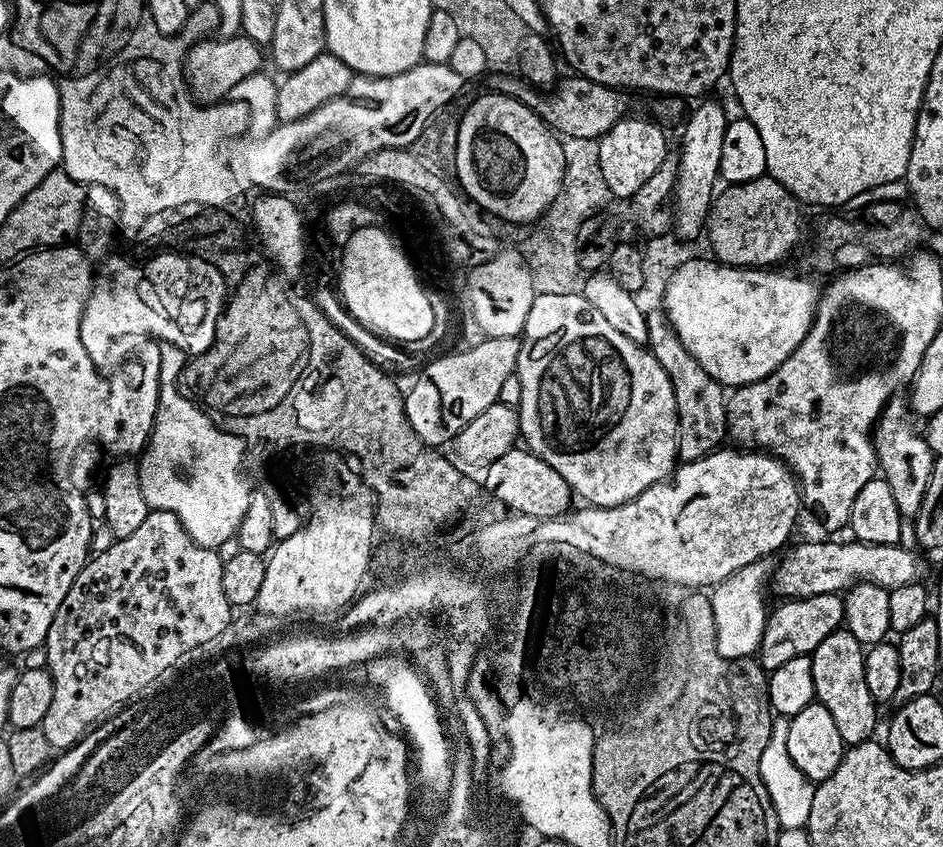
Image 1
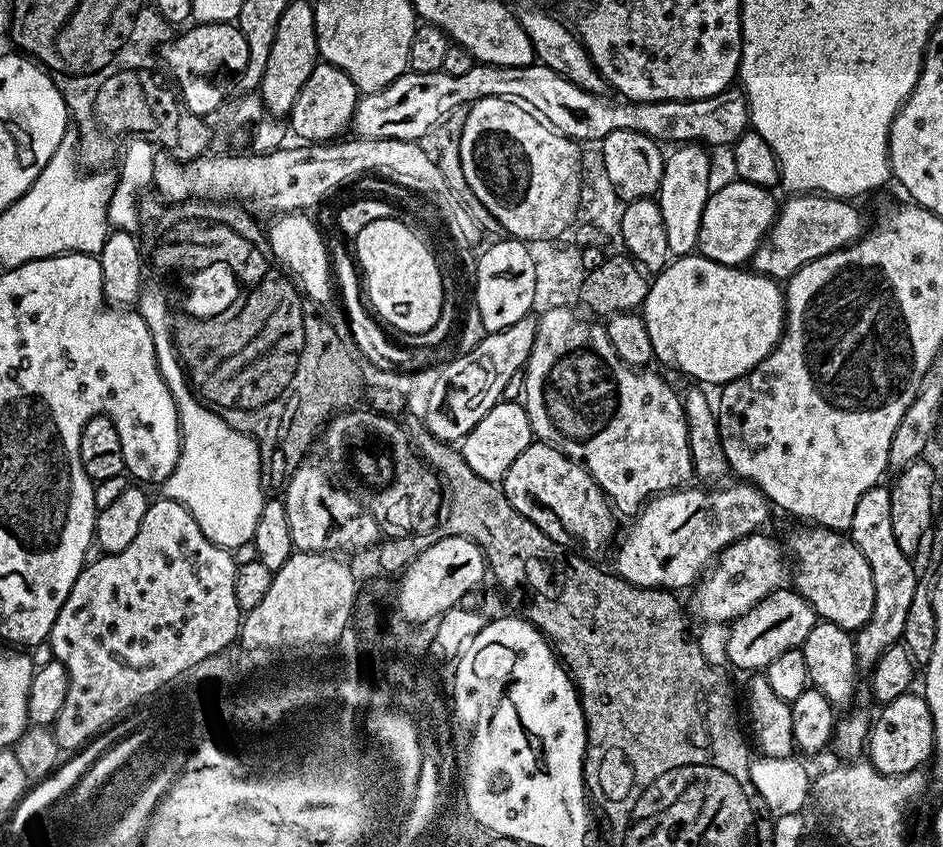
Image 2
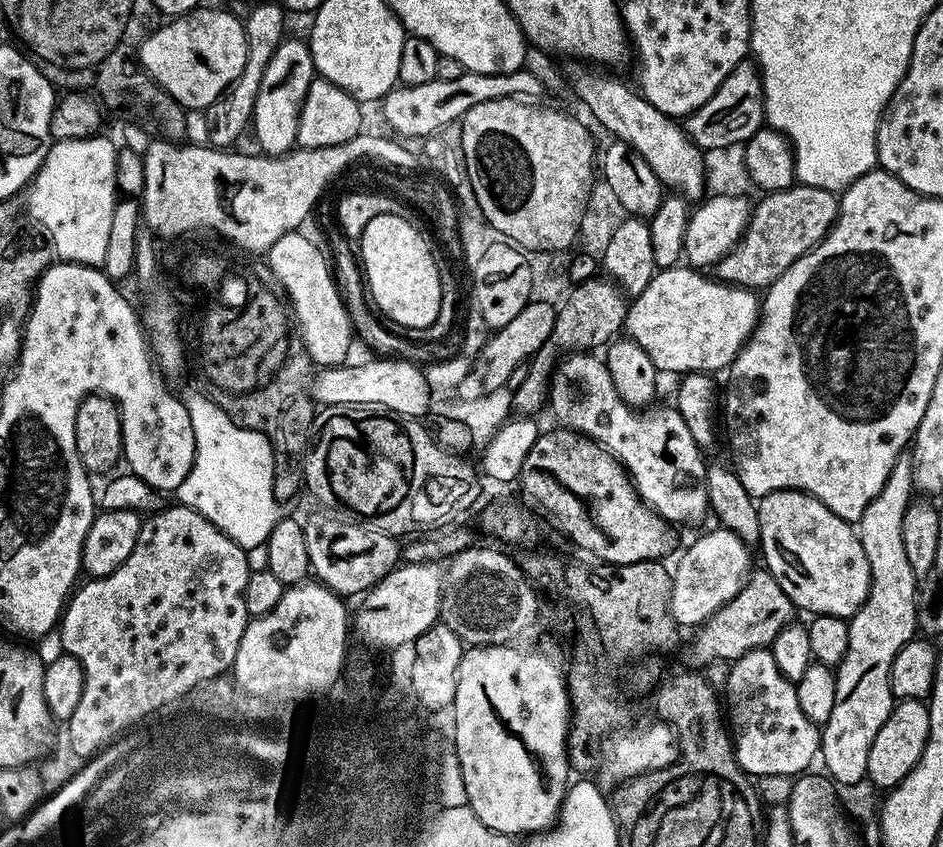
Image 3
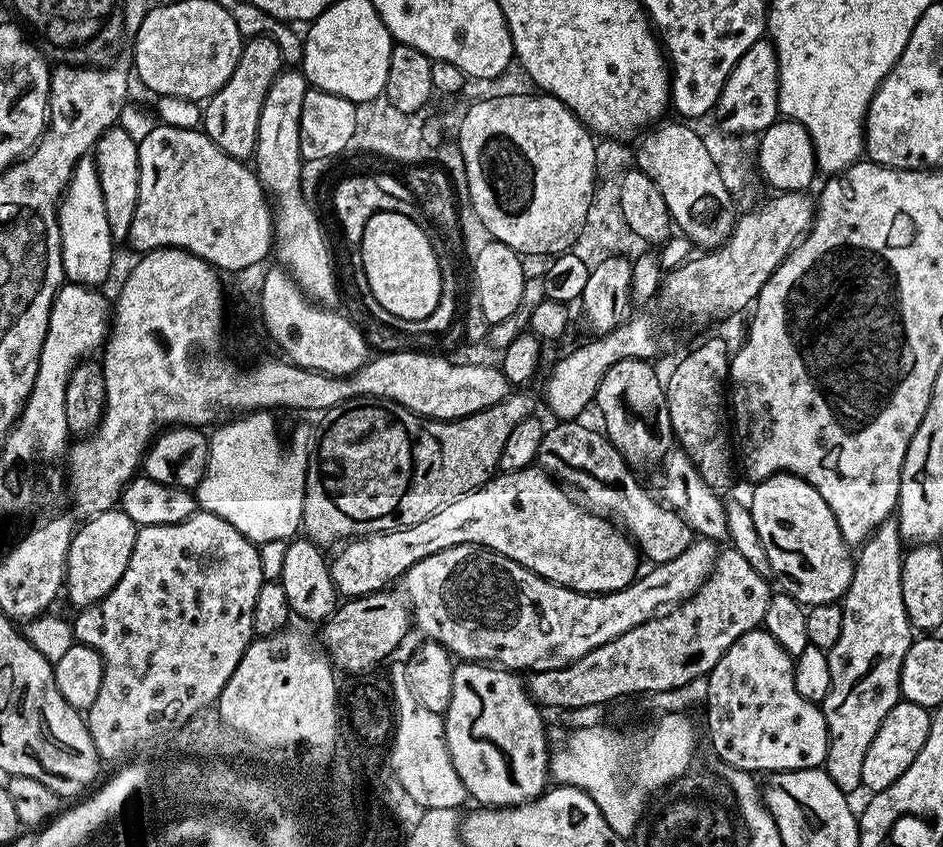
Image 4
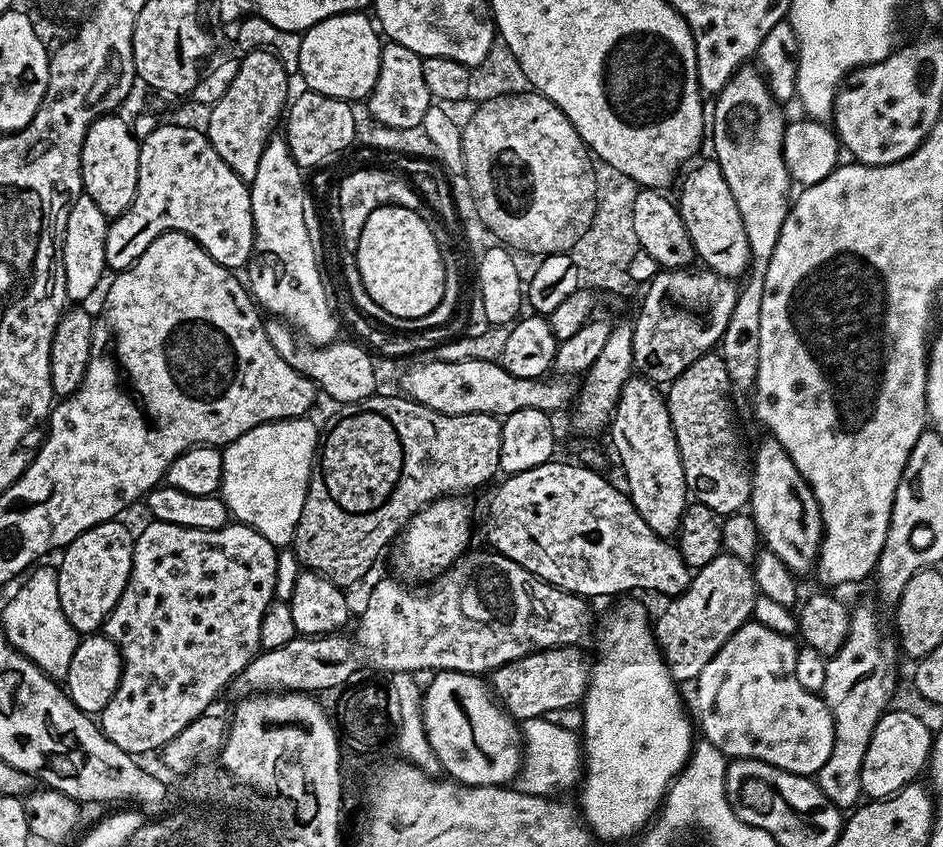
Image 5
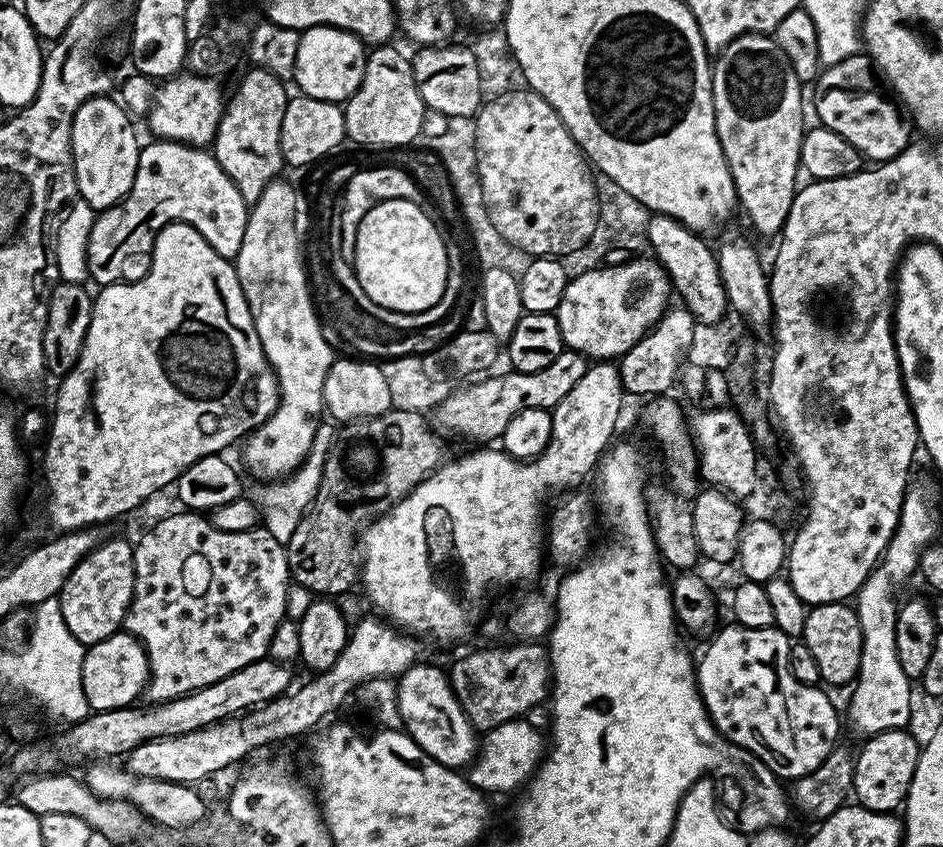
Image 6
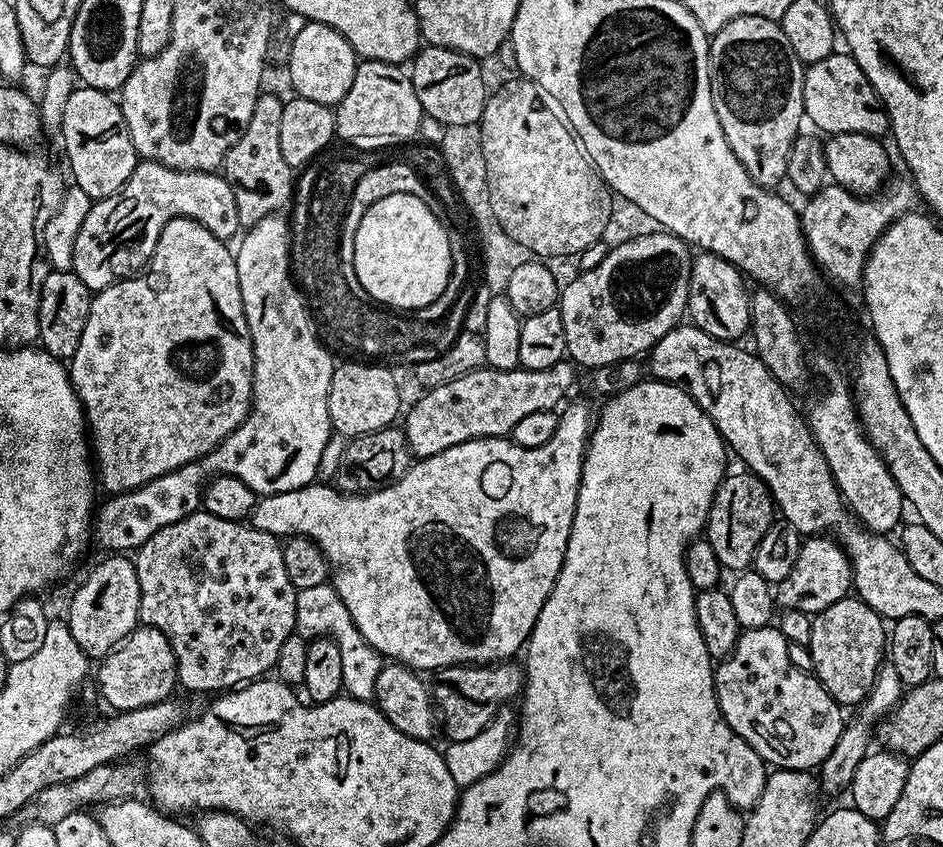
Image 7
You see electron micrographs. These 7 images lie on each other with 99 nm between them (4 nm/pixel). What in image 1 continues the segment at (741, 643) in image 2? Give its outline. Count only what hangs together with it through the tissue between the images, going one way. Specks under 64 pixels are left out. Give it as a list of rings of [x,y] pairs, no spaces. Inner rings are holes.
[[[837,593],[818,594],[801,600],[785,599],[773,612],[771,609],[767,613],[758,659],[765,669],[771,670],[782,666],[782,662],[790,662],[790,658],[811,656],[818,642],[838,631],[843,622],[844,602]]]

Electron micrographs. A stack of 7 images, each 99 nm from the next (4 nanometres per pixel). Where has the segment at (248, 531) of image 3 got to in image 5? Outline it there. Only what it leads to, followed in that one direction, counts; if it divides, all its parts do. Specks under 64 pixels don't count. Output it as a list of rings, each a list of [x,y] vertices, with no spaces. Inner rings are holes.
[[[297,418],[259,424],[254,430],[246,430],[246,434],[237,440],[230,441],[223,449],[219,490],[229,513],[239,523],[258,530],[258,534],[265,536],[271,544],[291,545],[298,518],[302,518],[308,479],[312,476],[312,465],[321,440],[312,418]]]

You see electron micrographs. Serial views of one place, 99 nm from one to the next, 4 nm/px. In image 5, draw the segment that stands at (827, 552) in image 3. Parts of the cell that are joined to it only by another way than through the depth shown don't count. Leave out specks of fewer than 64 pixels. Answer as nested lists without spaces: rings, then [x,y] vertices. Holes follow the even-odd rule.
[[[764,438],[756,448],[751,461],[752,495],[750,515],[760,531],[763,547],[778,554],[790,572],[811,573],[820,555],[820,544],[824,540],[824,523],[820,507],[812,493],[812,487],[802,478],[794,462],[777,440]]]

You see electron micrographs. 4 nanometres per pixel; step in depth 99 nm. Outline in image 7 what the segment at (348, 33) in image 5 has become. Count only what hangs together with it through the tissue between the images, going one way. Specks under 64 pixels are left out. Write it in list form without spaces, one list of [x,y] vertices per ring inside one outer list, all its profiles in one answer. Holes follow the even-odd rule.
[[[308,22],[303,30],[294,38],[293,49],[290,50],[286,71],[292,79],[295,95],[310,98],[310,102],[322,102],[329,106],[340,103],[341,98],[350,90],[350,82],[354,82],[354,70],[358,63],[356,51],[350,42],[338,30],[325,24]]]

